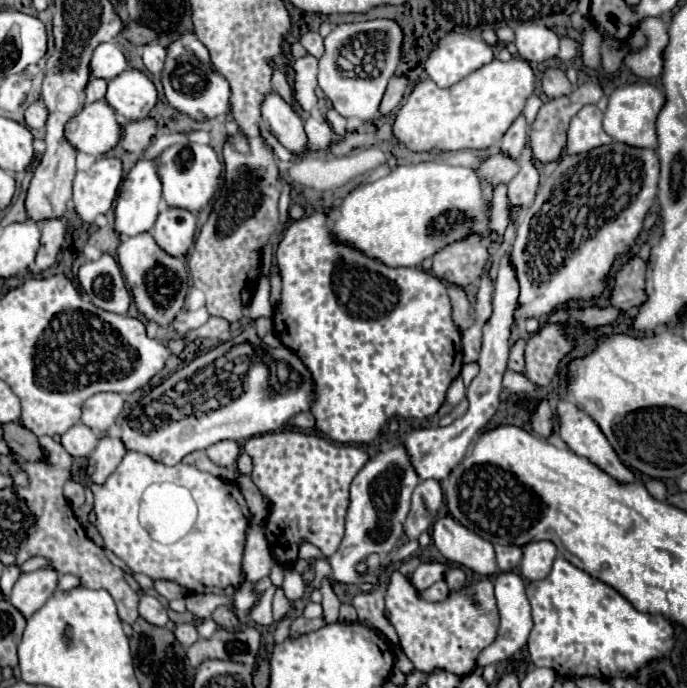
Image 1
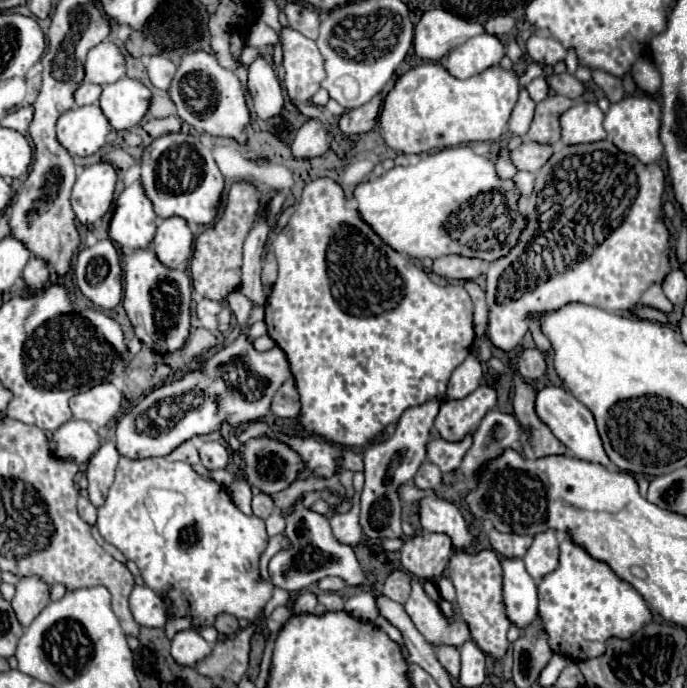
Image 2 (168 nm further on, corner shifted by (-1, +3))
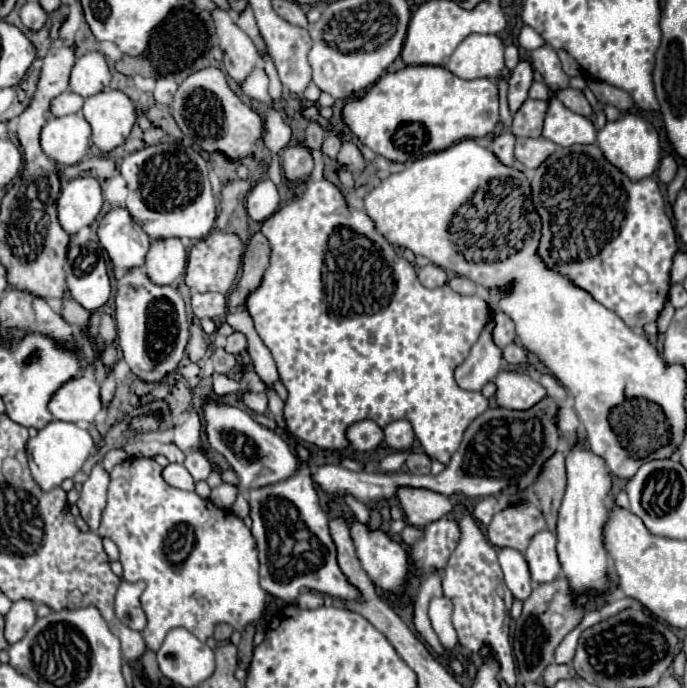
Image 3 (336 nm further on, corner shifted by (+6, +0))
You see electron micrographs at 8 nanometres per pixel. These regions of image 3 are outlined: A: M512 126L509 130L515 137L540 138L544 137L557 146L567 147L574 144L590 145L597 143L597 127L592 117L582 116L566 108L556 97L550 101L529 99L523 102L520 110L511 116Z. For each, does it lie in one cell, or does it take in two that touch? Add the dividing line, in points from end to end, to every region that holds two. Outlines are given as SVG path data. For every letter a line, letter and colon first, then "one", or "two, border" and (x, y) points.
A: two, border (549, 101), (542, 123), (542, 136)

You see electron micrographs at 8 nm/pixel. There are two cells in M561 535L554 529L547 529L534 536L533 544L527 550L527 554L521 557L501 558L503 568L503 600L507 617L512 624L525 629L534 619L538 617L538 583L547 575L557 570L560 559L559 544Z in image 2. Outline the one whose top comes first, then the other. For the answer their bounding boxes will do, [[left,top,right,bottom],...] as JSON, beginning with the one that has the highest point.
[[523,529,561,583],[501,557,538,630]]

